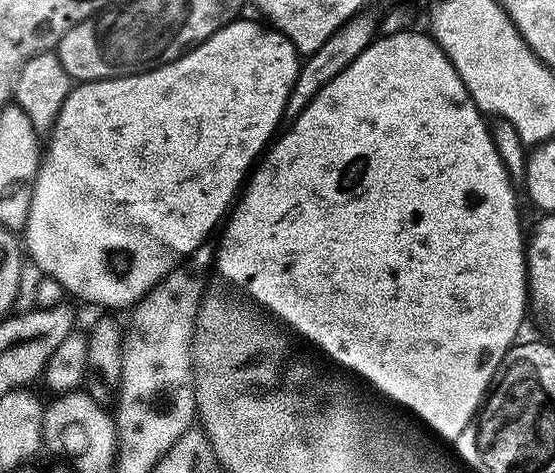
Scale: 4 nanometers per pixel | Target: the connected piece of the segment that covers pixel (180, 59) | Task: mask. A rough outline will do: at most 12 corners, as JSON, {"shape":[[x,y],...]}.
{"shape":[[246,18],[78,83],[24,251],[133,308],[227,218],[298,50]]}

